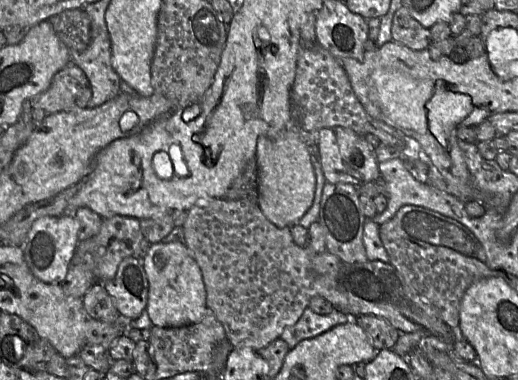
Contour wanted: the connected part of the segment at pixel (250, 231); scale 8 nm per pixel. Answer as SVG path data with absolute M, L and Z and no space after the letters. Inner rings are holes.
M226 198L203 201L188 211L188 216L182 226L182 231L183 243L192 252L202 273L206 289L207 307L214 312L216 318L222 323L227 339L234 348L247 347L256 352L260 351L272 341L280 338L285 328L294 325L308 307L309 300L316 295L325 298L334 308L342 312L346 312L347 310L347 299L338 288L338 274L342 261L327 250L322 253L311 253L307 246L300 247L296 245L289 228L280 228L273 224L266 218L256 202L246 199L228 200Z

